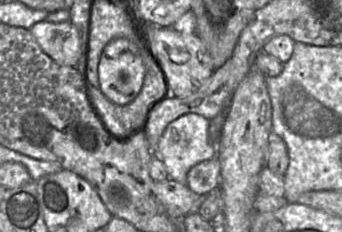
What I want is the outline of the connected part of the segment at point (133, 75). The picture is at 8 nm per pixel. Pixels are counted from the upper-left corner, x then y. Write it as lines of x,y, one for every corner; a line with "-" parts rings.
116,38
103,49
99,66
99,89
113,103
131,103
141,91
145,66
141,48
127,38

